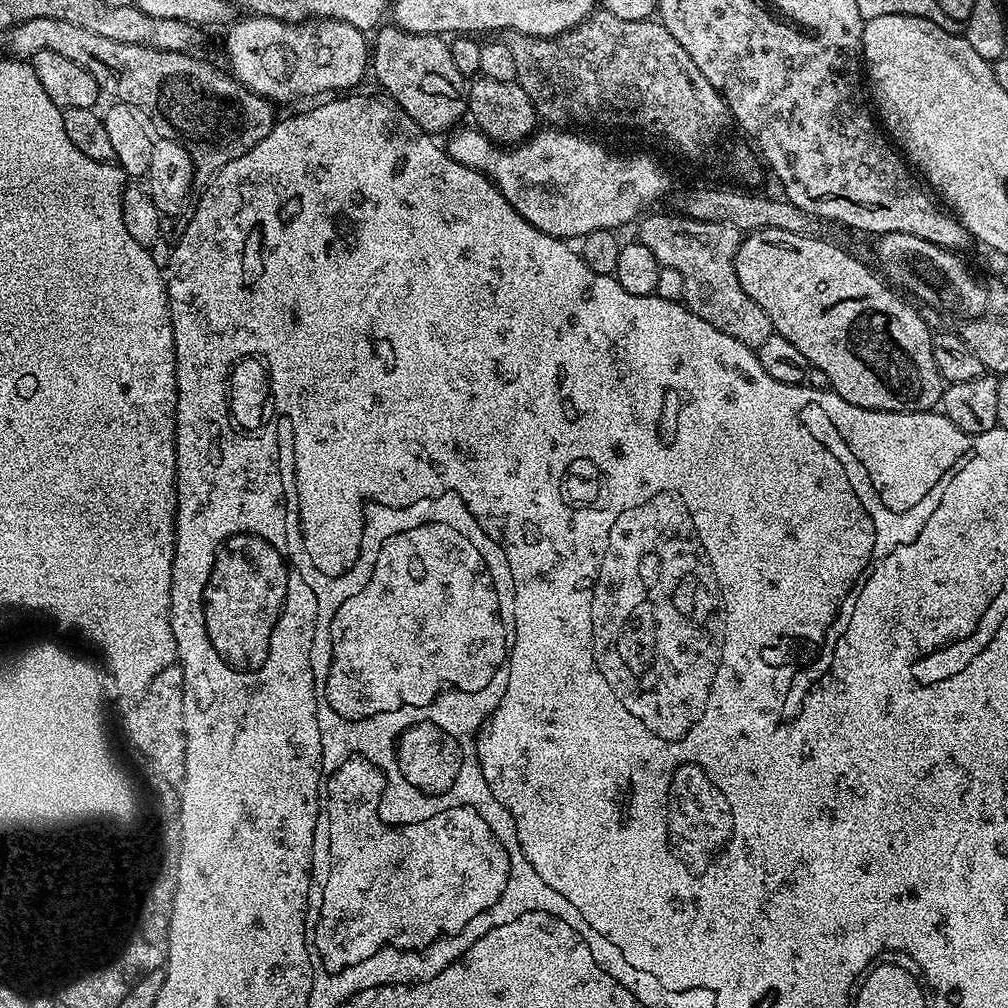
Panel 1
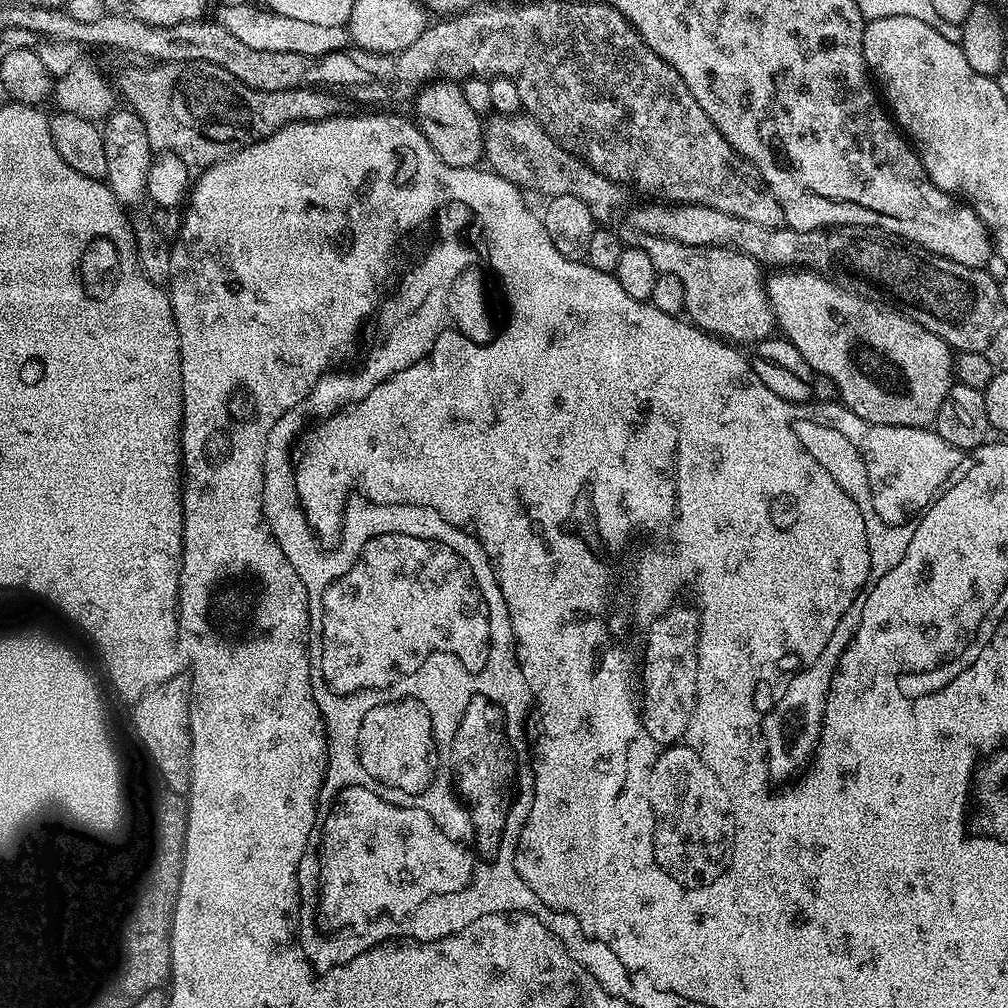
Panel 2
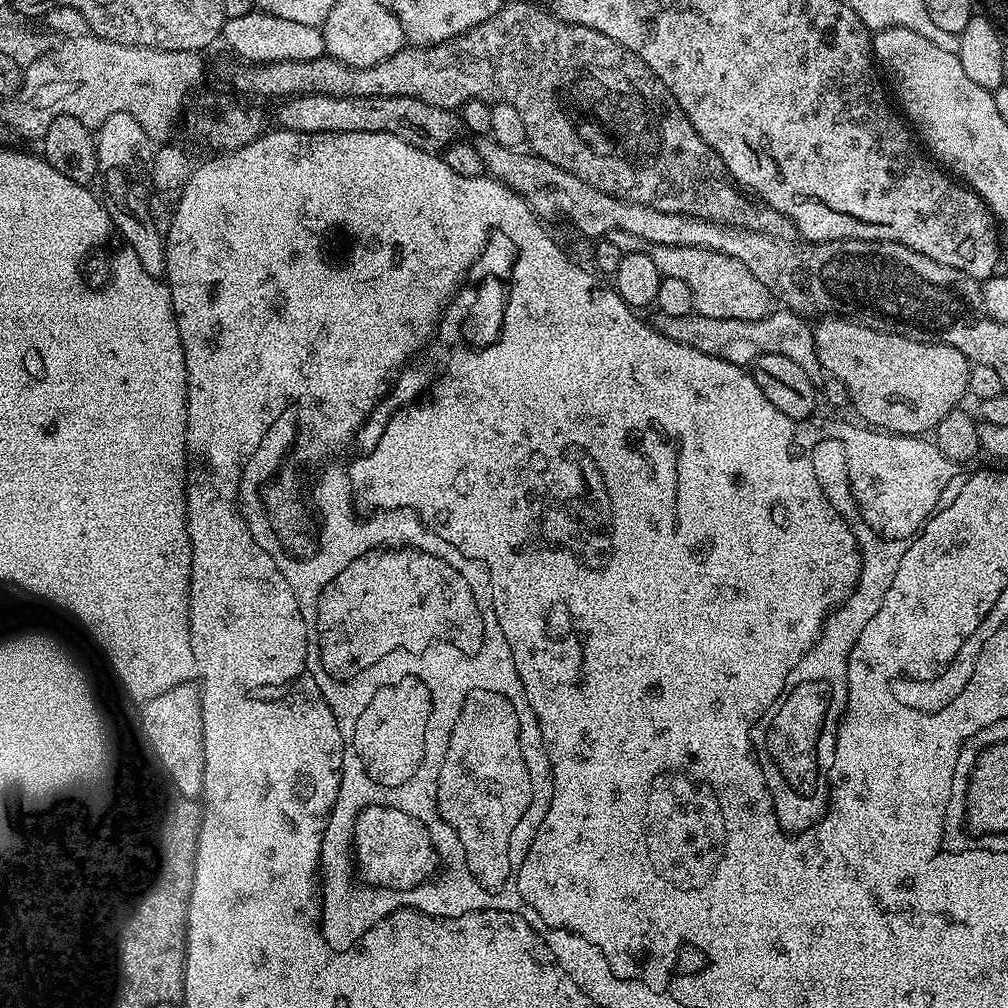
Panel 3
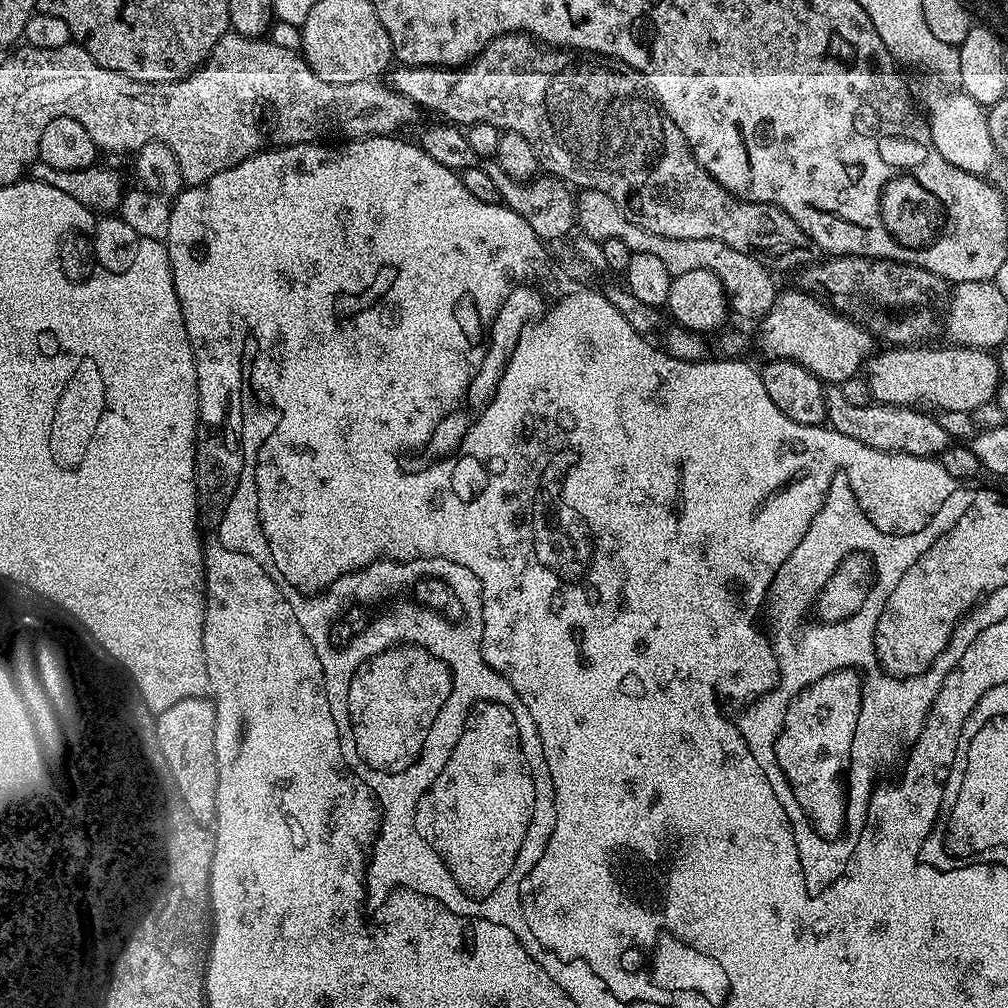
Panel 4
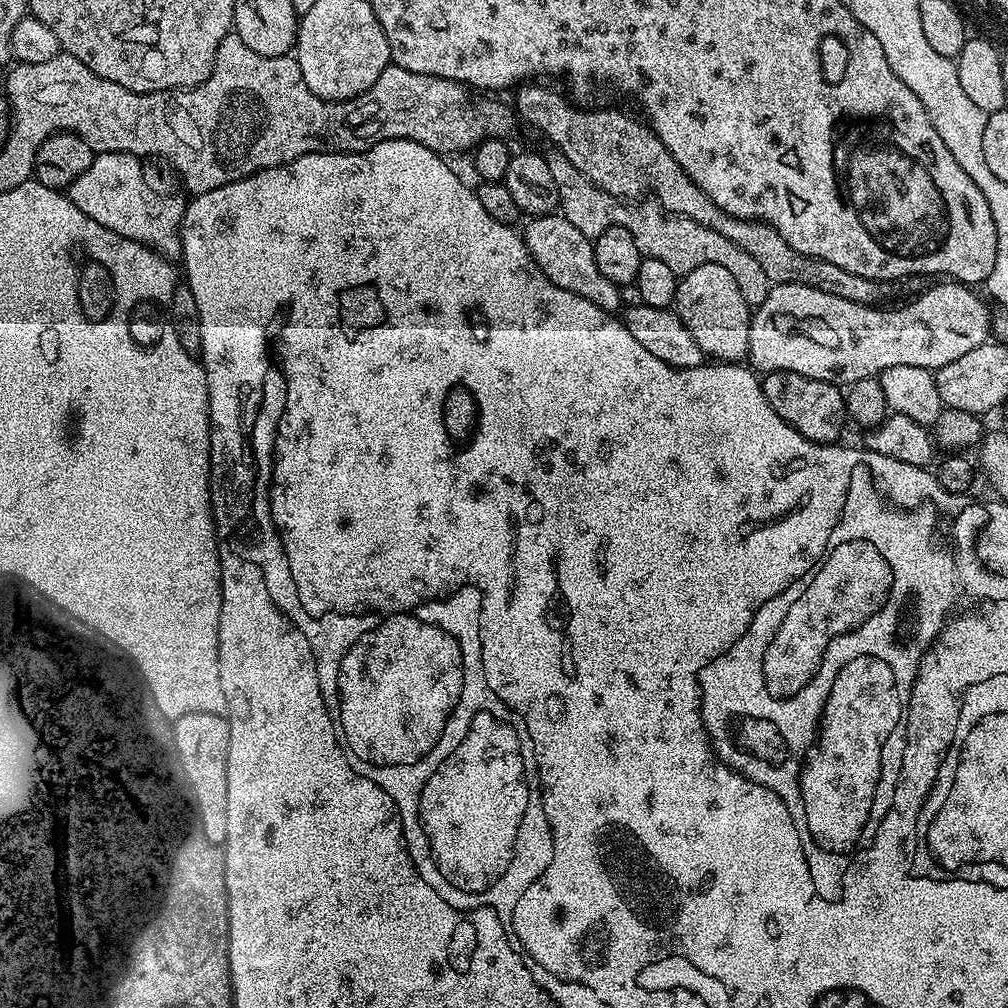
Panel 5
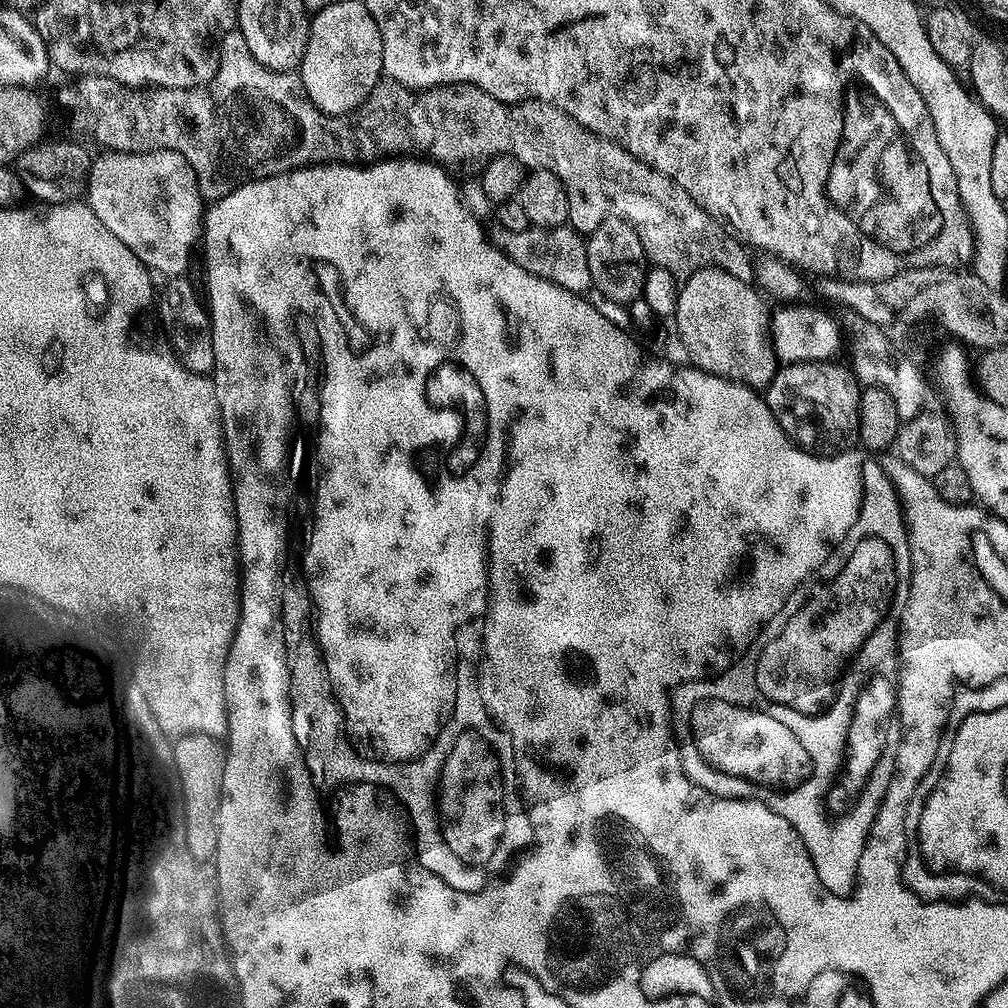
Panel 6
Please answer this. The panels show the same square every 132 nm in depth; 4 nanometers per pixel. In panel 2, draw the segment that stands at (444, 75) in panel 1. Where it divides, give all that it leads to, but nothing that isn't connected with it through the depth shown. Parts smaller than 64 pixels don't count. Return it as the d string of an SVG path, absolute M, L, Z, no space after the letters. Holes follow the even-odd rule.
M443 78L425 83L414 97L415 104L414 123L442 162L459 168L475 168L484 160L482 116L470 108L459 83Z

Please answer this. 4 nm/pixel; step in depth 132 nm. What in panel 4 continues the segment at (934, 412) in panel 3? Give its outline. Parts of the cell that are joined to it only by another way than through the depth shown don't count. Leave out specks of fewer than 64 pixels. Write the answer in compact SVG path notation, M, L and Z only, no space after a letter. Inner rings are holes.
M888 346L885 352L877 351L867 361L866 381L871 399L878 404L905 406L926 406L936 408L940 412L958 410L971 412L978 406L993 403L996 389L1002 383L1002 373L997 357L991 351L983 348L920 348L924 346Z

